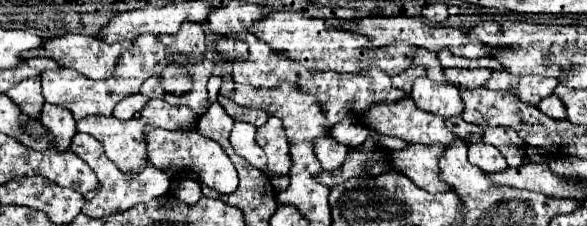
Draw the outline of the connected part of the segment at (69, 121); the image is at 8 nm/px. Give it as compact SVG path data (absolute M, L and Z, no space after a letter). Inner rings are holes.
M45 103L43 105L43 113L41 113L41 123L49 131L53 131L53 135L57 135L57 139L59 139L57 149L61 149L61 151L69 149L69 143L71 143L73 135L77 133L75 131L75 119L69 113L69 109Z

